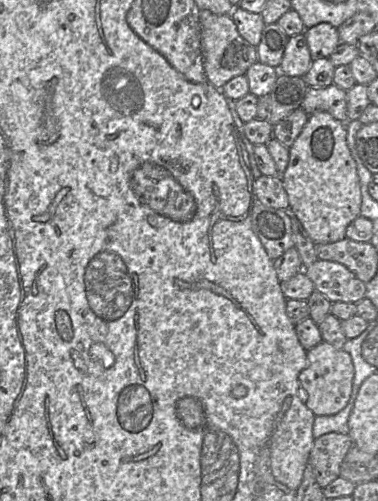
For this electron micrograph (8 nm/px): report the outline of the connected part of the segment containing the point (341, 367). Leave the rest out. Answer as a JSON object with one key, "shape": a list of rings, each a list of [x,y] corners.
{"shape":[[[322,340],[307,351],[307,365],[299,374],[303,402],[315,416],[334,415],[348,403],[354,378],[354,366],[349,353]]]}

